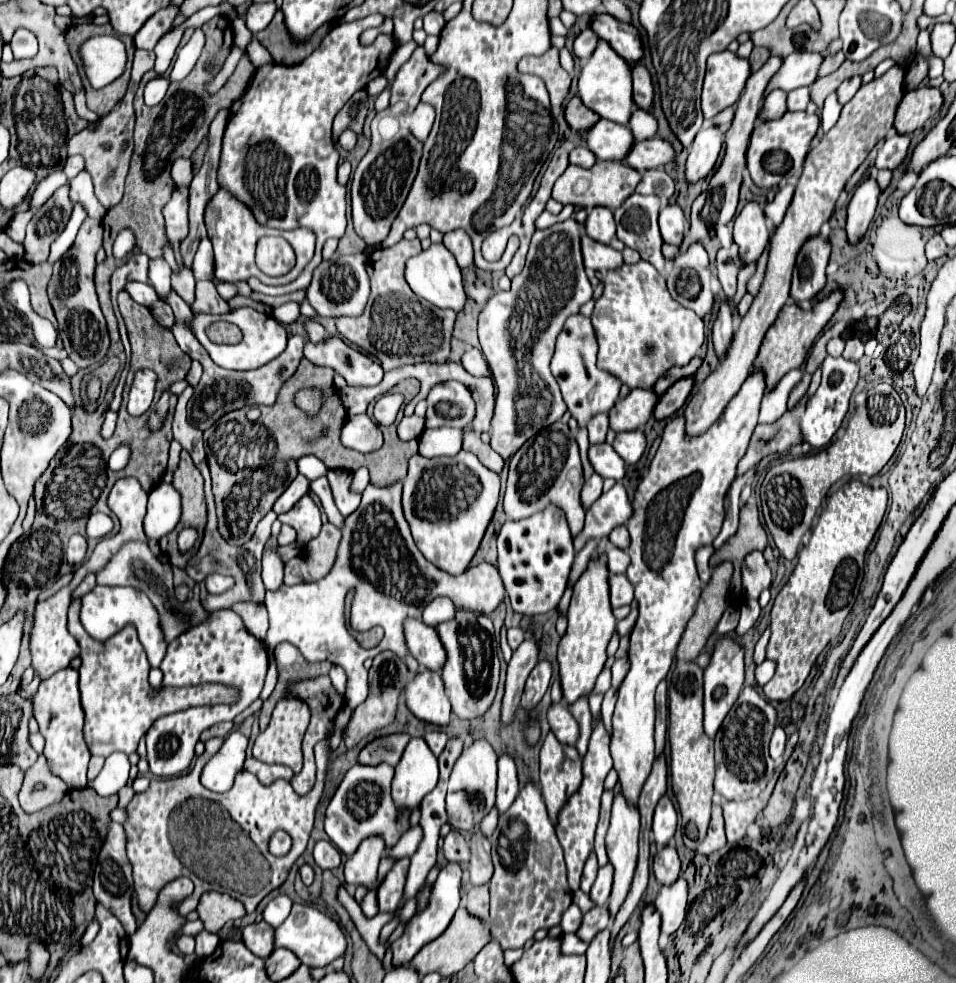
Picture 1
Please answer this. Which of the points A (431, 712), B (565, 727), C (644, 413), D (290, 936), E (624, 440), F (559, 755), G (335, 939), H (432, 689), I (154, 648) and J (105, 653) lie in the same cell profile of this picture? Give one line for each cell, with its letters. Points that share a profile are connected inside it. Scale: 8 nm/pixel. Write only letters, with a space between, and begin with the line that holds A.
A H
B
C
D G
E
F
I
J

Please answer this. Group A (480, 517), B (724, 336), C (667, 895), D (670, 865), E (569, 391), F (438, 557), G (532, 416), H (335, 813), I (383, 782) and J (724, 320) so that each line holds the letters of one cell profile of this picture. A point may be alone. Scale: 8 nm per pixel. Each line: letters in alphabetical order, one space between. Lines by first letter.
A F
B J
C
D
E
G
H I

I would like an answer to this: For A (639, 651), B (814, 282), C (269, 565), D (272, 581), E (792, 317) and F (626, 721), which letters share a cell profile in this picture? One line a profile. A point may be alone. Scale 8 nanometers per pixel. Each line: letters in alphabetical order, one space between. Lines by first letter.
A F
B
C D
E

